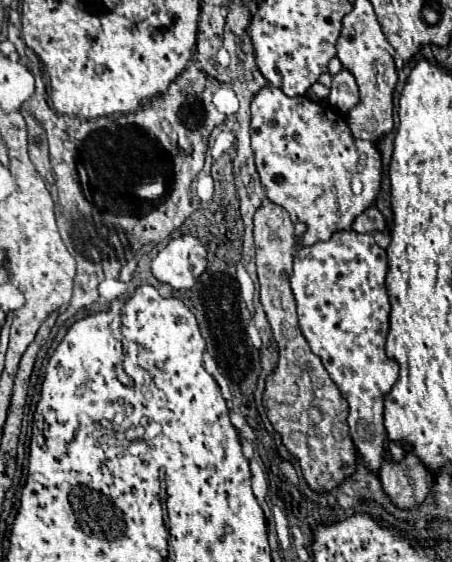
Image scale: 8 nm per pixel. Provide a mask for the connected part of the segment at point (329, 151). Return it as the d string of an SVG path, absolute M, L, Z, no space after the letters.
M263 86L251 100L251 148L267 198L285 208L293 222L307 224L307 232L301 240L303 246L329 240L337 230L351 230L355 216L373 206L379 194L383 164L377 142L355 138L345 116L325 102L313 102L307 96L291 98L275 86Z

